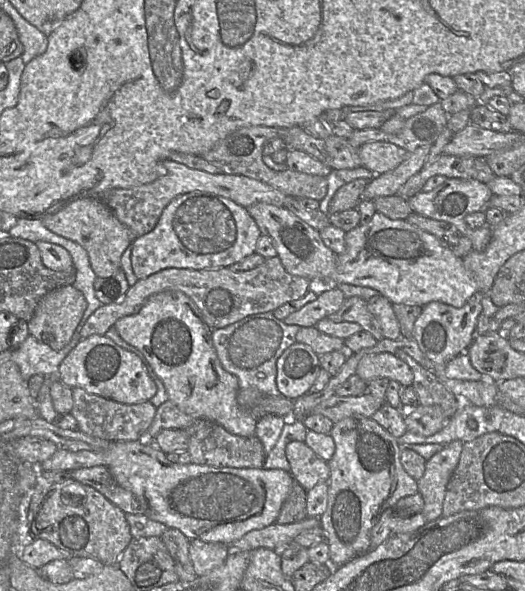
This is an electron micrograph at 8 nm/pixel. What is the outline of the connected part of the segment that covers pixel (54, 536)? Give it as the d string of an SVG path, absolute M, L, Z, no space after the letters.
M40 471L38 482L29 497L27 519L31 537L50 542L70 558L92 558L104 565L116 565L133 538L126 520L126 513L89 485L72 478L60 482L51 482L43 479L41 473Z

